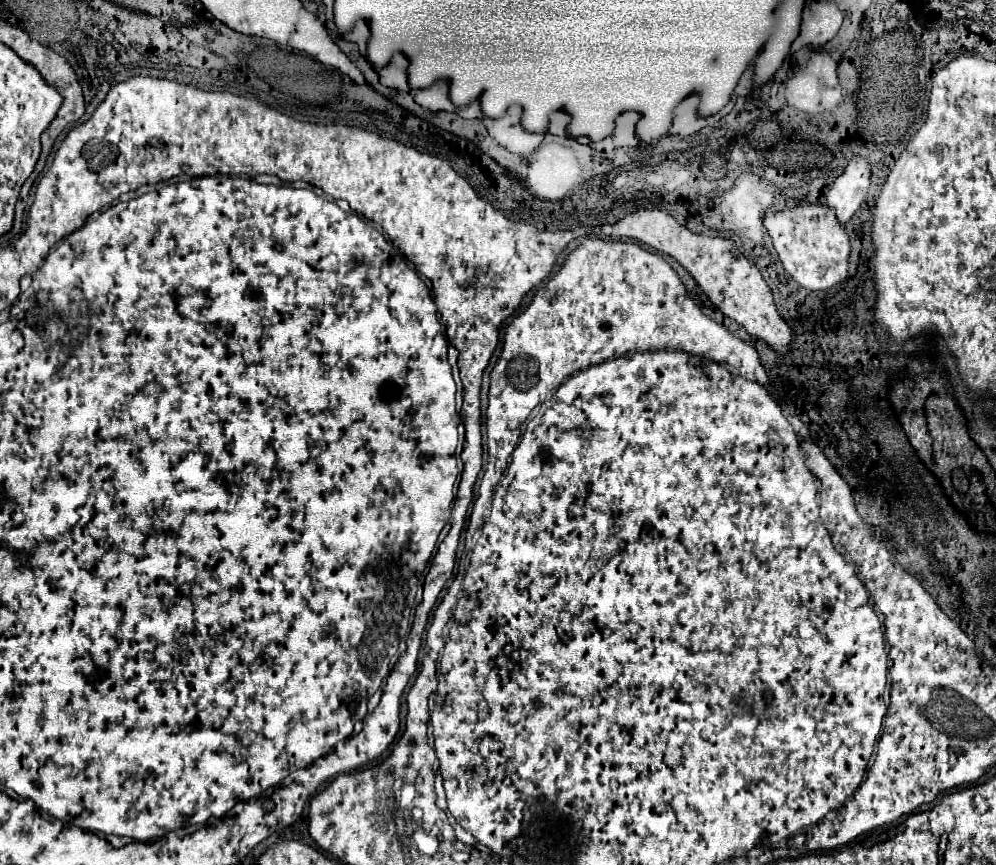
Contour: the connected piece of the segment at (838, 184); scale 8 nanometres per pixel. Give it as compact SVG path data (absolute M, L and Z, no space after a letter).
M857 155L835 179L831 191L827 193L827 205L835 209L837 219L841 223L847 223L867 199L869 187L871 187L871 163L867 157Z

